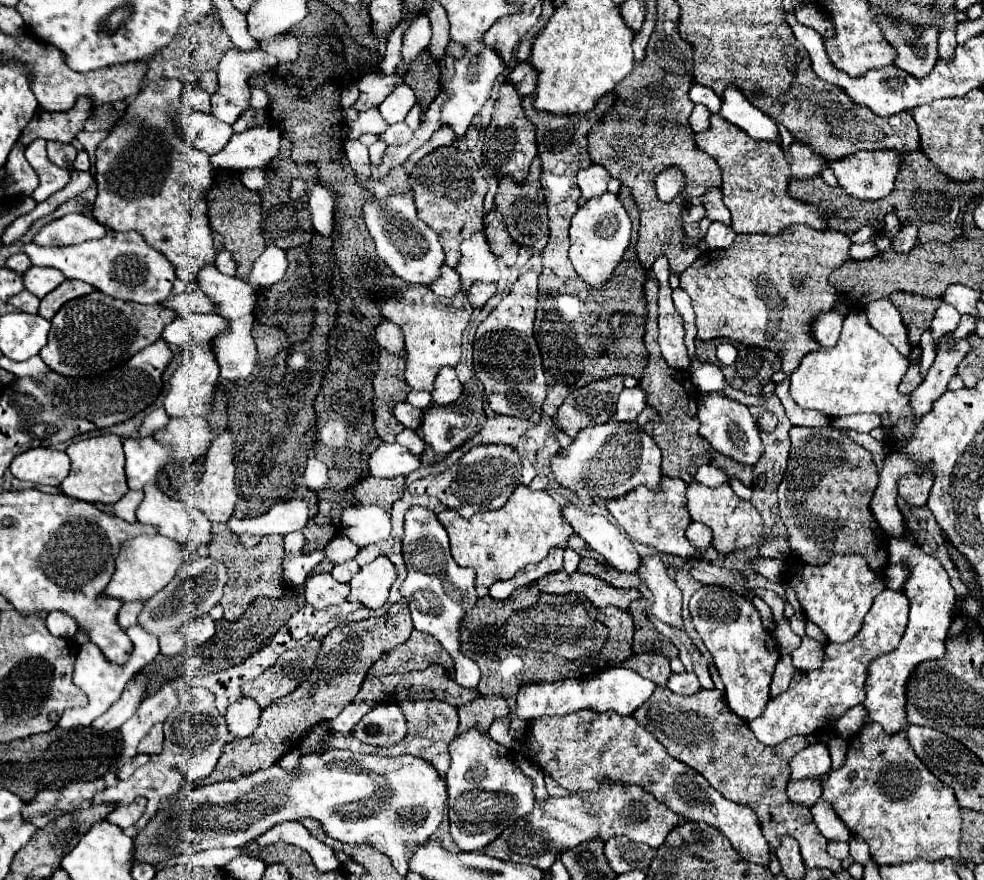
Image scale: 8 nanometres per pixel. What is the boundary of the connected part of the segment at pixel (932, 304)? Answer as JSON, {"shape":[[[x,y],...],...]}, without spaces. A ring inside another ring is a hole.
{"shape":[[[892,293],[890,301],[900,311],[902,319],[904,319],[904,325],[908,329],[930,327],[936,309],[942,303],[942,299],[926,299],[926,297],[910,295],[910,293]]]}

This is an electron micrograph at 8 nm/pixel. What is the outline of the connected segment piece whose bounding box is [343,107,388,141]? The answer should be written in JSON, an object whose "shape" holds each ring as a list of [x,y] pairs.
{"shape":[[[377,107],[360,112],[356,121],[347,124],[344,141],[358,139],[364,133],[379,135],[388,127]]]}

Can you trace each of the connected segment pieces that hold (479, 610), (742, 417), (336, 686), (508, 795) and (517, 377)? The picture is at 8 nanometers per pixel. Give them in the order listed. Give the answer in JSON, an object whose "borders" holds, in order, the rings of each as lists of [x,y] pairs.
{"borders":[[[[536,583],[518,587],[504,601],[496,601],[490,595],[476,601],[462,621],[462,653],[474,659],[482,671],[478,685],[480,695],[502,695],[510,709],[516,707],[516,691],[526,681],[560,681],[566,677],[594,675],[616,663],[622,663],[632,655],[634,619],[628,611],[618,607],[598,609],[586,601],[580,593],[548,595],[542,593]]],[[[720,391],[702,393],[698,401],[698,419],[700,419],[700,433],[706,441],[722,455],[738,461],[740,465],[756,465],[762,455],[760,433],[754,417],[750,415],[748,407],[726,397]]],[[[406,601],[394,603],[388,613],[382,617],[370,617],[364,621],[354,621],[346,625],[334,627],[324,639],[322,649],[318,653],[318,659],[314,663],[310,683],[304,681],[298,689],[294,689],[288,697],[282,697],[268,705],[262,711],[260,725],[252,733],[252,737],[236,737],[232,743],[224,747],[224,753],[214,767],[214,773],[206,777],[202,783],[216,783],[222,779],[238,779],[244,777],[244,773],[254,773],[258,769],[268,769],[274,765],[284,753],[290,749],[296,749],[300,735],[322,721],[336,719],[340,711],[352,703],[356,693],[360,691],[368,669],[372,663],[376,663],[382,655],[392,651],[396,645],[404,643],[414,625],[410,619],[410,611]]],[[[468,729],[448,745],[452,765],[446,773],[450,833],[462,851],[480,851],[512,821],[532,813],[534,781],[514,763],[512,751],[480,729]]],[[[524,273],[512,285],[510,295],[478,325],[474,339],[474,371],[484,385],[490,409],[500,415],[540,421],[542,401],[546,397],[546,379],[540,359],[540,349],[534,339],[534,313],[538,303],[538,275]]]]}

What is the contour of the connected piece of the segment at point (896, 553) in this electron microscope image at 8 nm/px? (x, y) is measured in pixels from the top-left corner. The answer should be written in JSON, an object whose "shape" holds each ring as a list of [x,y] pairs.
{"shape":[[[894,537],[890,539],[890,563],[904,565],[908,571],[908,579],[904,581],[904,595],[910,601],[910,621],[904,631],[900,645],[888,653],[878,657],[870,663],[870,673],[866,681],[866,701],[864,707],[868,709],[868,721],[876,721],[886,727],[886,733],[898,733],[908,725],[904,715],[904,685],[912,673],[912,669],[924,659],[940,659],[944,657],[944,639],[948,627],[952,623],[954,613],[954,589],[948,581],[948,573],[932,555],[924,553],[918,545],[914,545],[908,537]]]}

